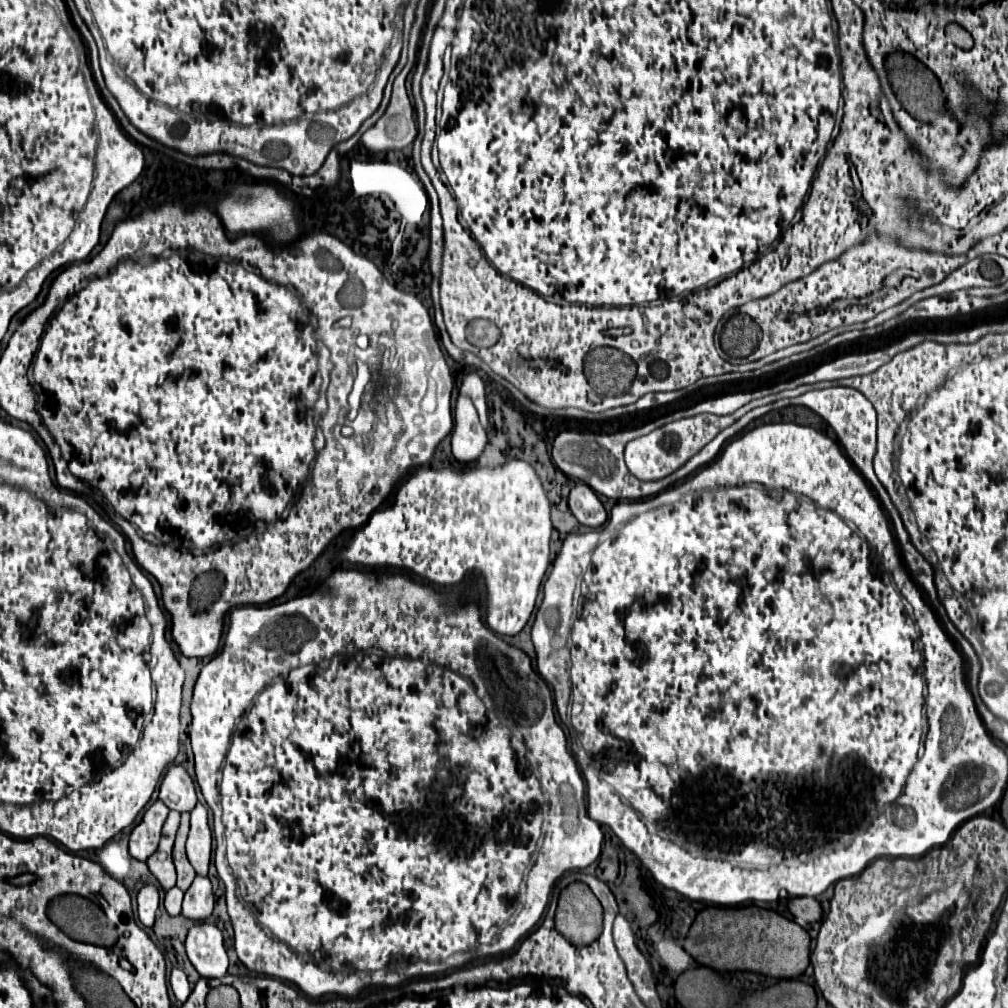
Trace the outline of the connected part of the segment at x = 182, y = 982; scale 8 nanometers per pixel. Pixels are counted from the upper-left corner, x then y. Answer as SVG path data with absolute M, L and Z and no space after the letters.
M173 969L171 975L169 975L169 983L171 983L171 989L173 989L173 995L177 997L177 1001L187 1001L189 993L191 993L191 987L189 987L189 981L187 981L187 975L181 971L181 969Z

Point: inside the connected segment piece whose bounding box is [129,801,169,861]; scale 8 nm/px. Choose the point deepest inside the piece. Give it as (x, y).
(144, 839)

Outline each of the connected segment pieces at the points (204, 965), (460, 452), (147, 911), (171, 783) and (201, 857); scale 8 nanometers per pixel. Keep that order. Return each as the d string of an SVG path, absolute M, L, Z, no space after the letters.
M195 923L189 929L187 955L197 973L205 979L221 979L227 973L229 959L221 931L211 923Z
M459 395L455 405L455 427L451 433L453 457L459 463L477 461L485 451L485 445L487 445L487 433L479 423L471 399Z
M145 885L137 895L137 915L145 927L153 927L155 911L159 907L159 893L153 885Z
M171 765L161 787L159 787L159 799L173 811L189 813L197 805L195 785L187 771L181 765Z
M201 803L191 811L187 857L189 857L195 873L207 877L207 867L209 867L209 859L211 859L211 829L207 825L207 809Z

